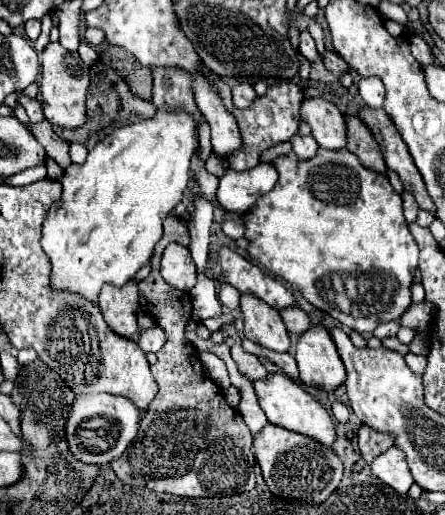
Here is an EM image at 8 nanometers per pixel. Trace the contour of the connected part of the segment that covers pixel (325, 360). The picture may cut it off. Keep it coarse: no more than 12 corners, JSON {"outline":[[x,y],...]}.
{"outline":[[325,326],[299,336],[301,384],[333,392],[345,366]]}

